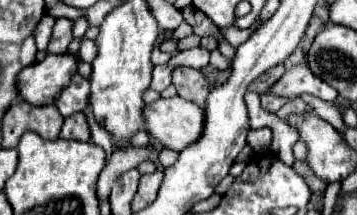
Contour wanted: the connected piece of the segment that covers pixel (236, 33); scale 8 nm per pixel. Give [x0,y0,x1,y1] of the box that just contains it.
[221,22,257,48]

